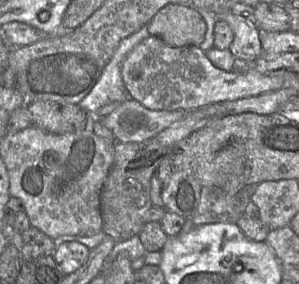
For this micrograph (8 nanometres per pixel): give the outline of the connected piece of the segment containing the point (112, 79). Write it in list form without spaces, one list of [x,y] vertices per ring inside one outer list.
[[[147,24],[137,32],[123,39],[110,61],[104,67],[91,91],[78,103],[86,112],[97,112],[99,108],[112,102],[126,100],[129,93],[121,75],[121,64],[125,56],[141,41],[150,36]]]

